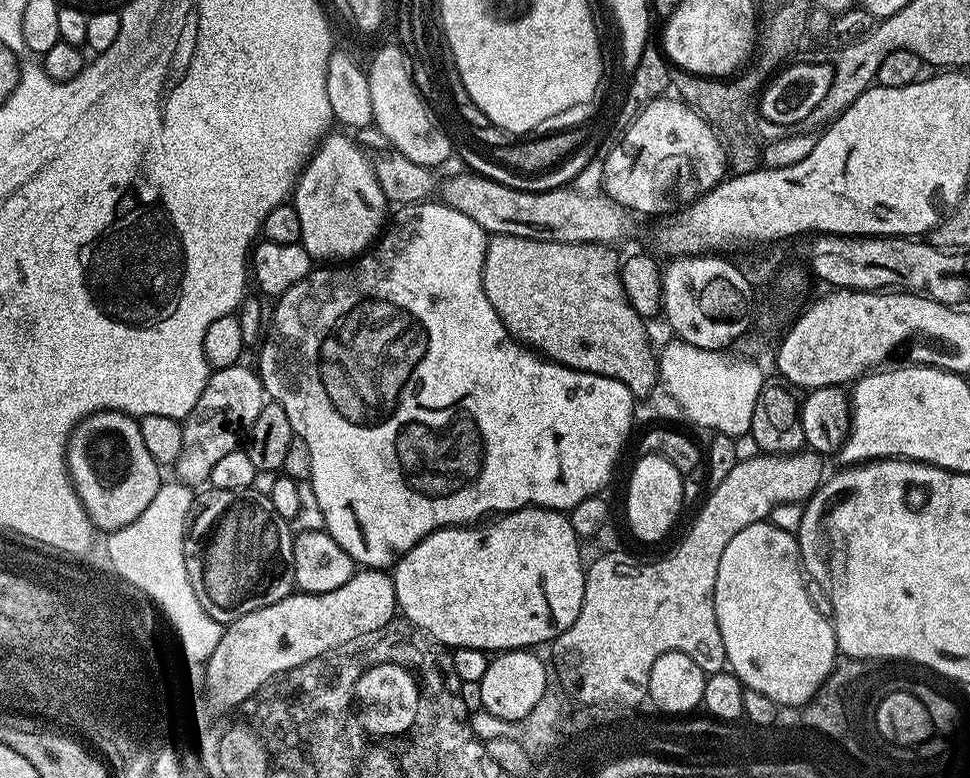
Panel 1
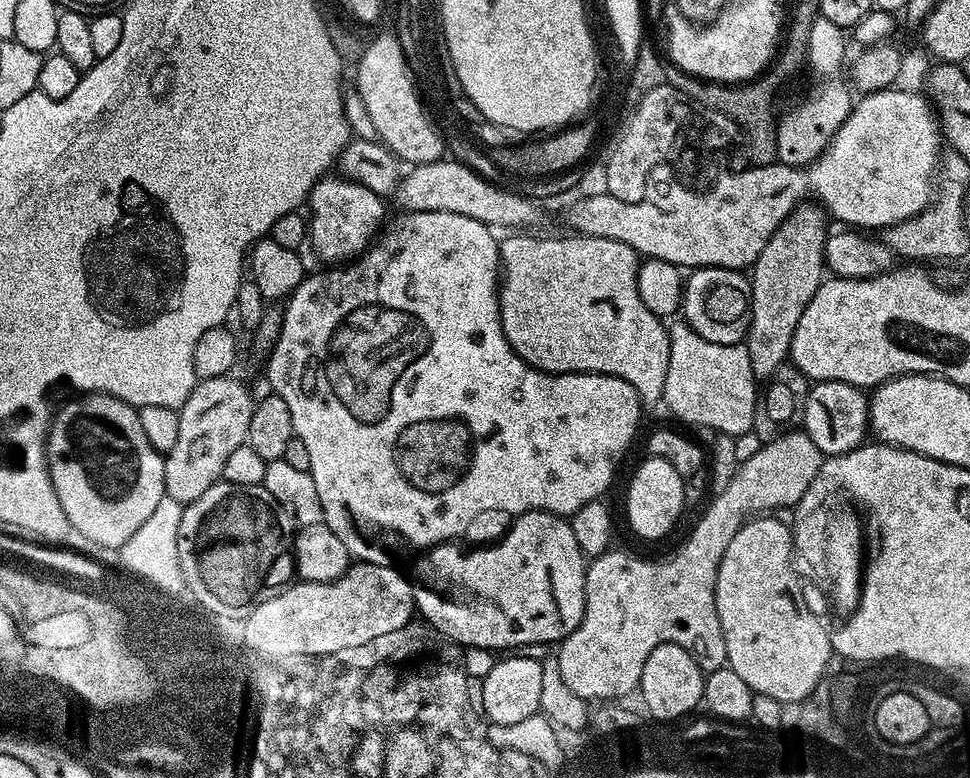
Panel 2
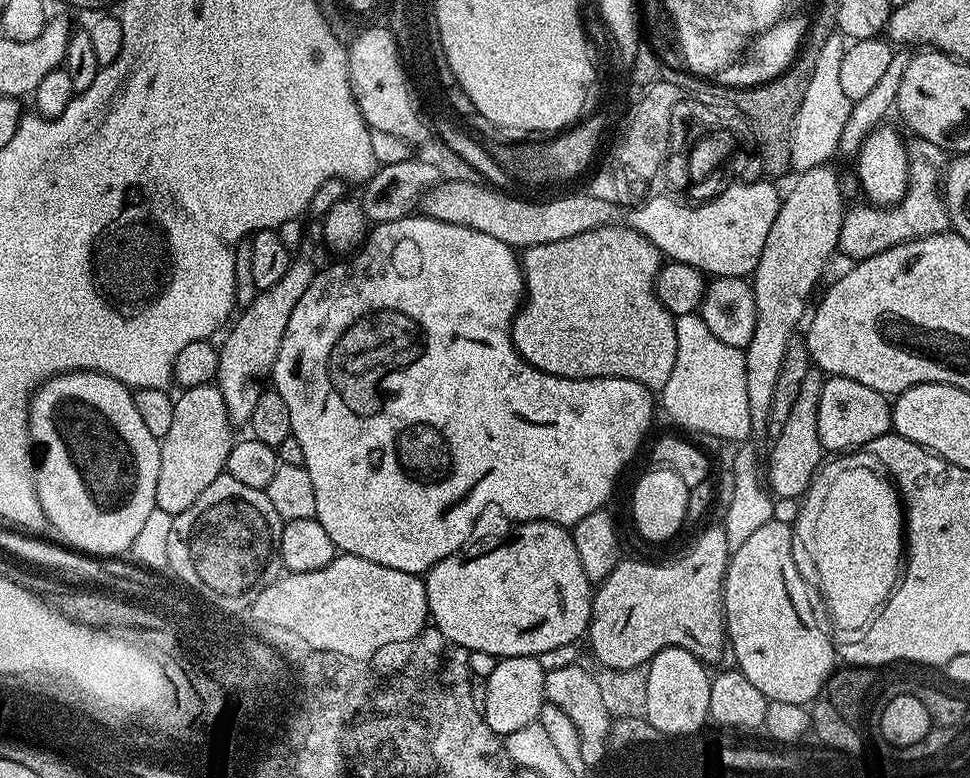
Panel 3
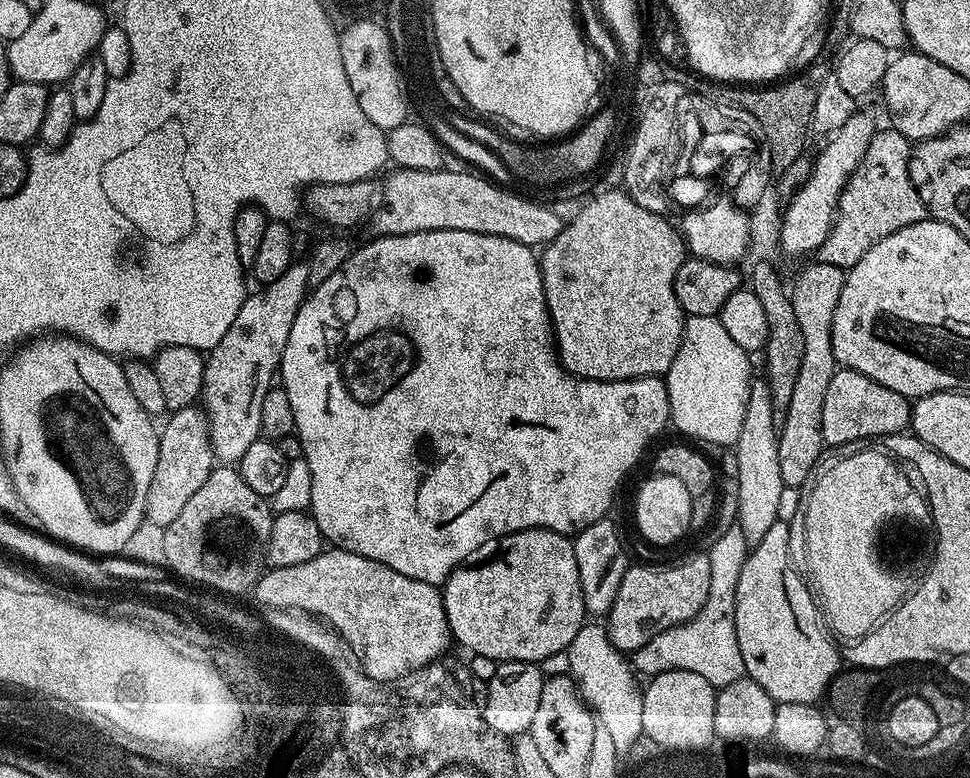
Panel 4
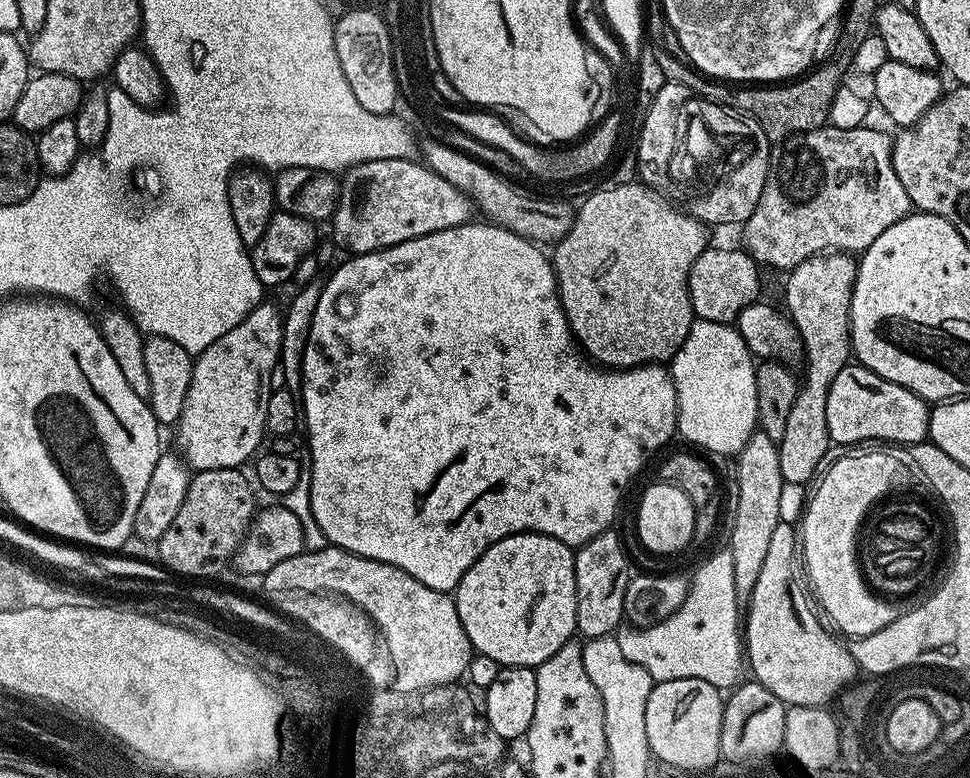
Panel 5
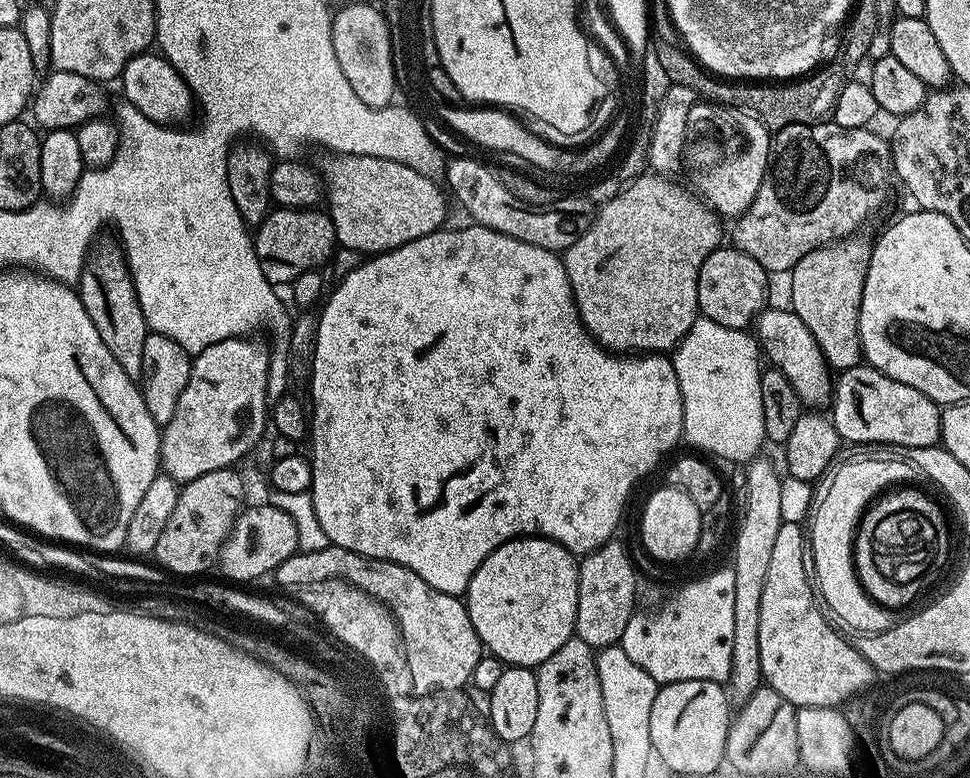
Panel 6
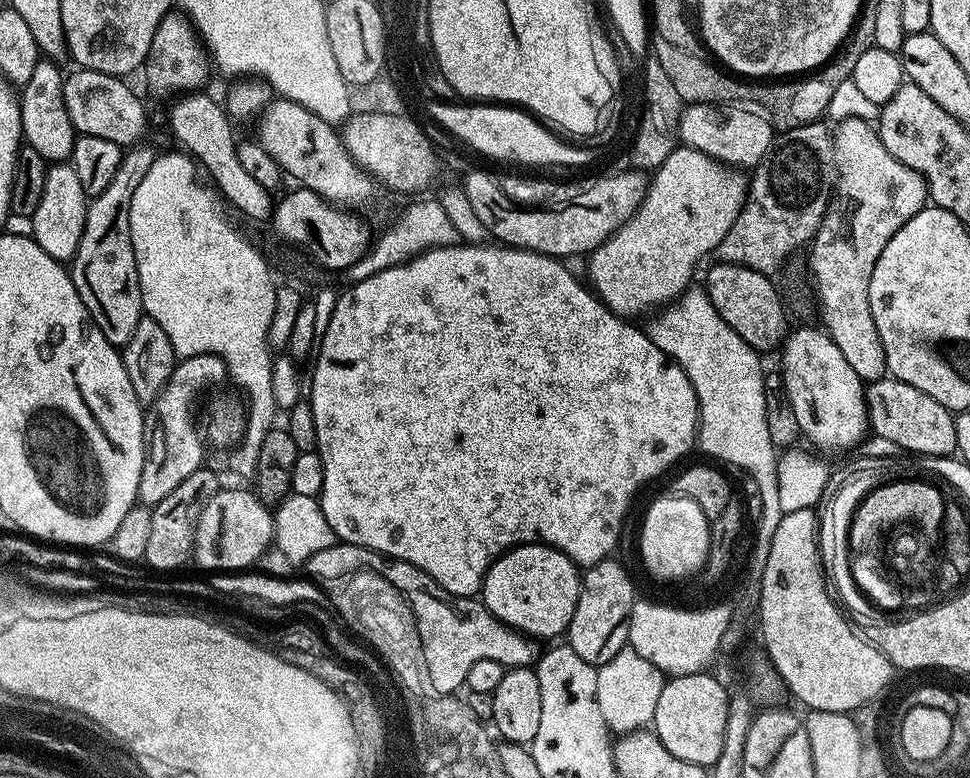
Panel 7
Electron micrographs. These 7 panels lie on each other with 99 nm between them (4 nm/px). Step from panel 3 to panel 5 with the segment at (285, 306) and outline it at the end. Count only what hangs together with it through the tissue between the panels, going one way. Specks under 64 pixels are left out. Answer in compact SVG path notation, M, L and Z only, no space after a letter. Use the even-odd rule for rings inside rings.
M261 302L234 330L226 330L218 342L210 342L206 350L195 357L190 378L190 390L186 390L186 402L178 421L180 442L184 446L183 457L196 472L240 468L251 461L261 447L260 439L265 439L264 407L274 387L272 371L278 363L278 349L283 342L284 317L281 309Z

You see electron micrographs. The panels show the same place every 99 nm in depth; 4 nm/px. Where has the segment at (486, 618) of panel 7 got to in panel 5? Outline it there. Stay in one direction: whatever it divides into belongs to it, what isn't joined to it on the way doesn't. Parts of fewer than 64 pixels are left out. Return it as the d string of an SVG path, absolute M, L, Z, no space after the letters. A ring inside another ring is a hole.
M359 556L356 560L356 570L352 572L356 586L350 584L350 592L354 590L363 607L368 608L380 622L396 658L399 678L405 685L405 691L419 692L422 688L432 688L436 684L455 684L467 673L474 649L470 638L466 638L466 630L462 630L462 618L458 618L455 599L449 593L430 590L430 586L406 574L406 570L370 558L364 558L364 562L360 562Z

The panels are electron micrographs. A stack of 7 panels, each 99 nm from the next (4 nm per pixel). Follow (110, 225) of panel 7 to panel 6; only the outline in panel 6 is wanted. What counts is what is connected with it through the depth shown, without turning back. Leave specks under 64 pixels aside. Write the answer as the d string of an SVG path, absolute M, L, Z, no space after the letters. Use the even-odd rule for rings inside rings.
M114 240L94 244L89 247L86 265L78 281L80 298L110 354L117 359L122 370L136 380L141 374L142 345L148 327L142 314L141 304L138 302L127 257Z

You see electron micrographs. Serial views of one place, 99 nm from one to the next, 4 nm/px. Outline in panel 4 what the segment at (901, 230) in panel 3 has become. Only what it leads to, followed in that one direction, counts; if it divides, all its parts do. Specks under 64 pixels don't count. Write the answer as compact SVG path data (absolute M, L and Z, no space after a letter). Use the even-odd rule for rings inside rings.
M885 128L885 132L884 129L877 131L862 162L852 171L852 177L840 195L838 215L826 242L822 242L818 250L821 264L833 264L835 268L845 270L853 268L870 246L894 234L894 230L902 230L902 226L910 226L926 218L924 203L910 176L913 141L906 139L897 128Z

